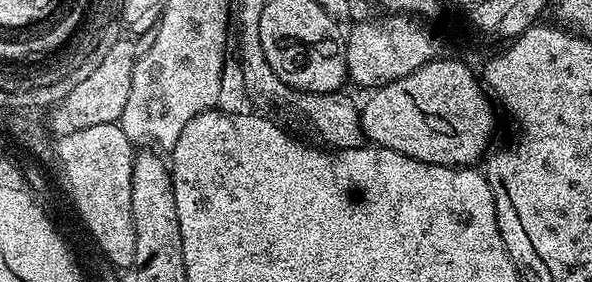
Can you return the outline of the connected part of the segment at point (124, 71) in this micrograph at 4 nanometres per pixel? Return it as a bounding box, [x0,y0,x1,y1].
[64,39,136,129]

